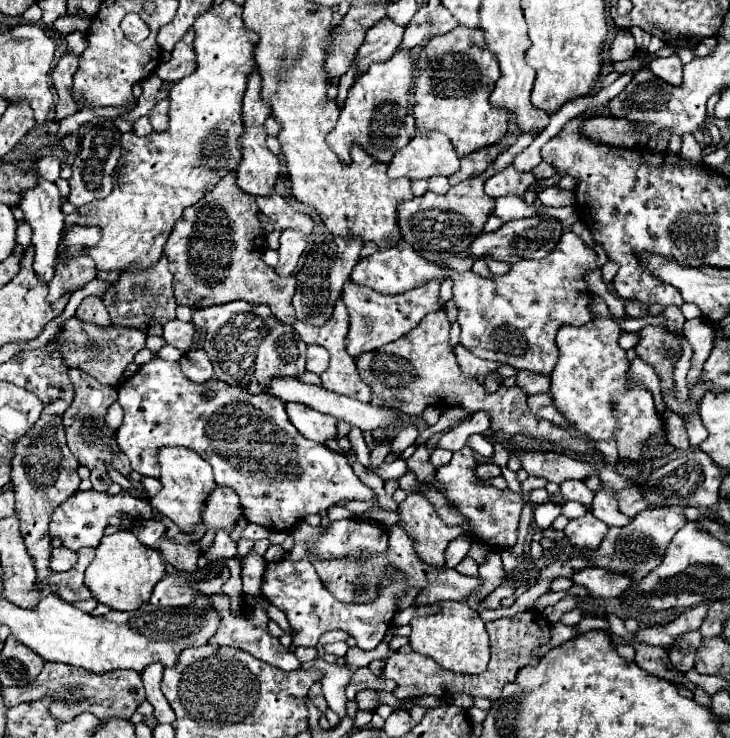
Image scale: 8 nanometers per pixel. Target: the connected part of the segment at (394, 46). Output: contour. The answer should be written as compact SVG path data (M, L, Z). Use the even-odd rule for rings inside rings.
M382 18L366 32L364 44L358 48L358 74L364 74L372 62L386 62L402 44L406 26L394 24L390 18Z

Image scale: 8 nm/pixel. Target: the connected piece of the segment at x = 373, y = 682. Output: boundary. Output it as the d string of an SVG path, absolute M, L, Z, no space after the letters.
M364 666L364 668L358 668L354 672L354 676L352 676L352 680L350 680L348 688L346 688L346 696L348 696L348 700L354 700L354 696L358 692L368 690L368 688L384 690L384 692L394 692L396 684L394 684L394 680L388 680L388 678L382 678L382 676L374 676L372 670L368 666Z

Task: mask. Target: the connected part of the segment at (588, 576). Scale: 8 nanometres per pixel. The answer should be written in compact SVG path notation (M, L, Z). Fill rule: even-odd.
M584 568L572 576L576 586L584 586L592 598L616 598L630 586L628 576L616 576L604 568Z

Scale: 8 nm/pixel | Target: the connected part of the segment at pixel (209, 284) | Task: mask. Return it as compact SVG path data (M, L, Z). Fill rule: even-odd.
M228 172L214 190L200 198L192 208L184 210L184 216L176 222L164 246L164 254L170 258L170 272L174 274L172 284L178 304L196 310L232 300L246 300L248 304L268 304L280 322L292 324L296 320L292 308L296 278L276 276L274 268L262 262L266 232L258 214L256 198L236 188L234 172Z

